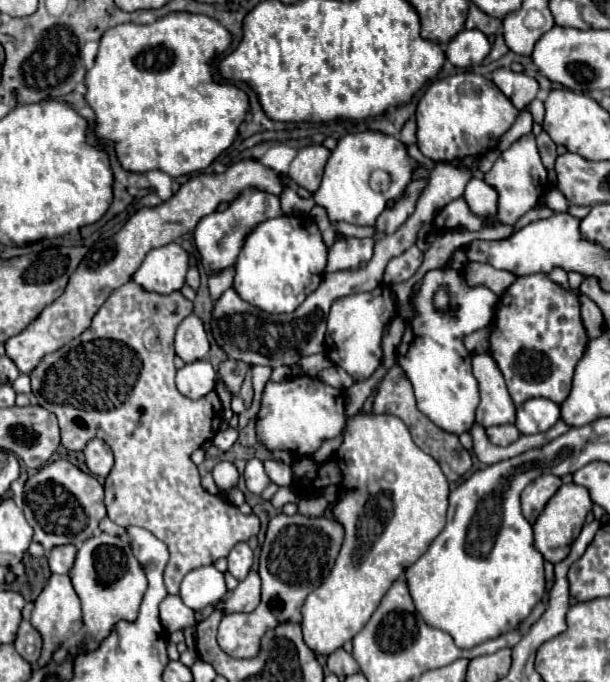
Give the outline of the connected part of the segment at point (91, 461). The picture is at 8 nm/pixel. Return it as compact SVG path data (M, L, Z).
M93 438L87 442L87 468L95 474L95 476L107 476L111 472L113 466L113 452L111 448L99 440Z

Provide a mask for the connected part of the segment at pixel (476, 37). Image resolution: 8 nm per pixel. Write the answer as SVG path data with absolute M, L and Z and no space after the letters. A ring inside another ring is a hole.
M463 30L449 42L445 56L453 66L467 68L473 64L481 64L481 60L489 54L489 50L491 44L483 32Z

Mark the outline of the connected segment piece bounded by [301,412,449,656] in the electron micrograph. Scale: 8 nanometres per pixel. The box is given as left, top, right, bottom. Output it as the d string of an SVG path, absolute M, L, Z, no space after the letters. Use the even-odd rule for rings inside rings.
M357 412L347 420L347 432L343 434L343 444L335 456L343 472L343 482L333 514L345 528L345 542L331 574L323 586L319 586L319 590L307 596L301 610L303 640L317 656L329 656L349 642L367 624L389 586L403 574L407 566L411 566L411 562L425 554L429 544L445 526L449 496L449 482L439 464L413 442L407 426L397 416ZM387 470L395 474L395 482L385 480Z

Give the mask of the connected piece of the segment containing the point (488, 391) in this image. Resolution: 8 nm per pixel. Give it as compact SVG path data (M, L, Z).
M489 354L473 356L473 376L479 382L481 402L477 406L477 422L481 426L499 426L515 422L515 404L507 392L503 374Z

